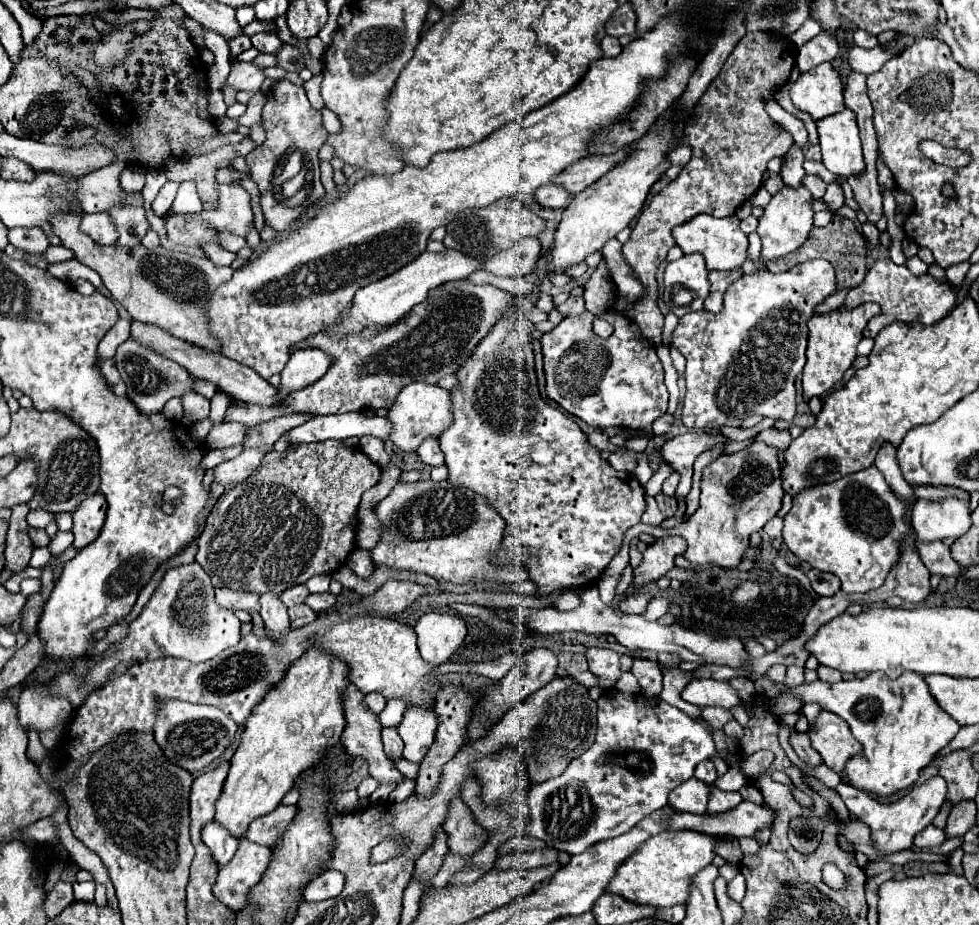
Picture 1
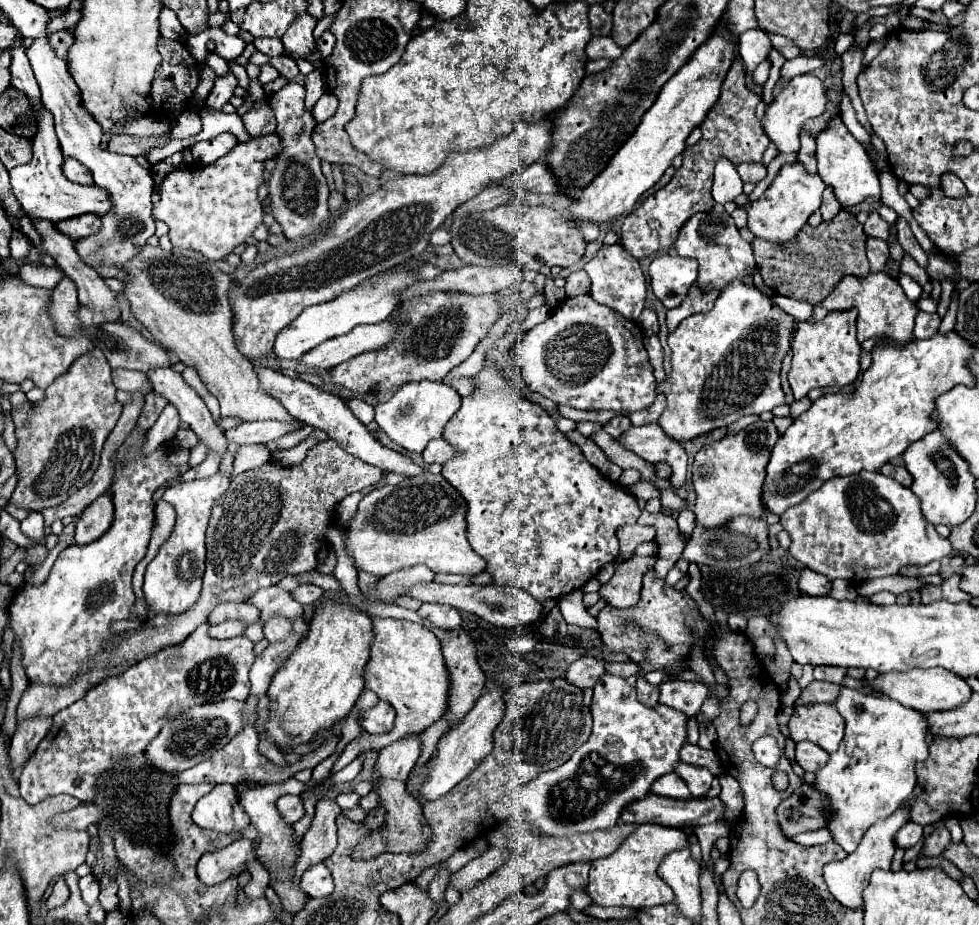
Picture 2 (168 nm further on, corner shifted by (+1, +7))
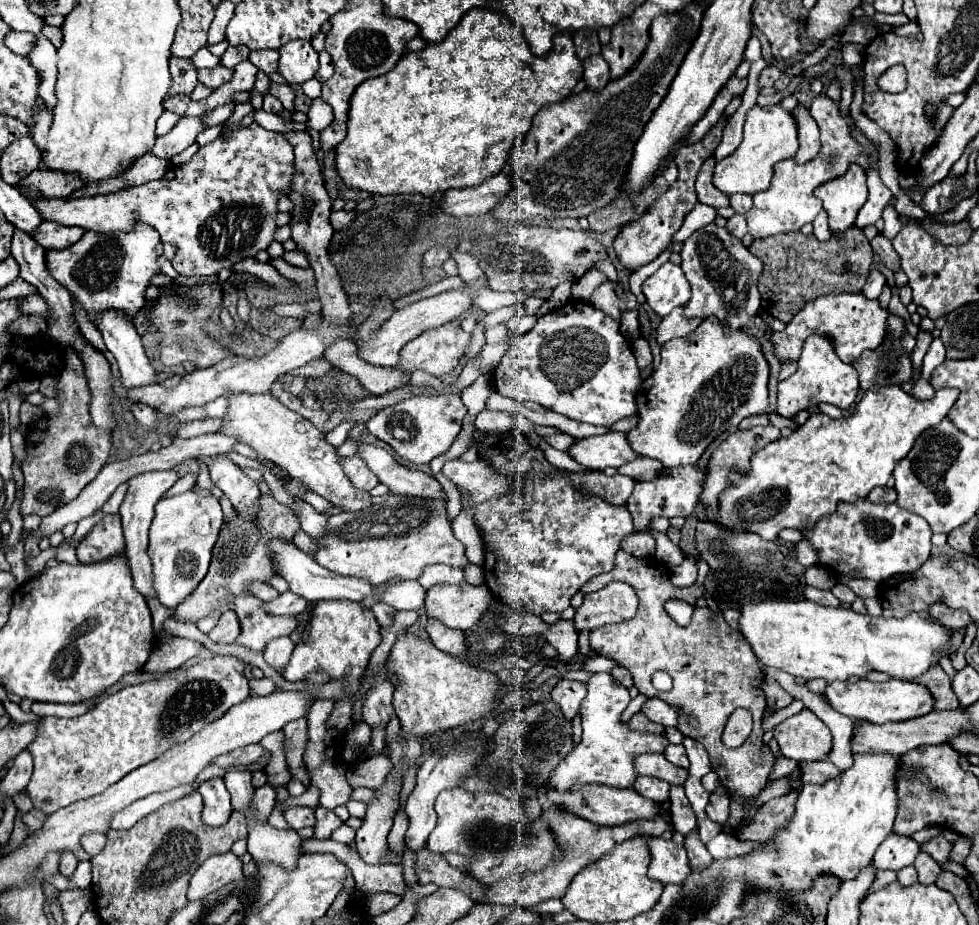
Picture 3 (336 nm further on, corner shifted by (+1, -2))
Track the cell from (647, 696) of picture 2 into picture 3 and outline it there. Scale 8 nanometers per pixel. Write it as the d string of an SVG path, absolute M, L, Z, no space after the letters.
M643 712L633 714L631 720L629 720L629 726L631 726L631 728L637 728L637 730L641 730L641 732L663 732L663 730L665 730L661 724L651 722Z

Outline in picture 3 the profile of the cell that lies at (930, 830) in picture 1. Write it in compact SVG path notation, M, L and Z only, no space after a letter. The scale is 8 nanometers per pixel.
M891 832L877 848L873 856L873 864L879 870L901 870L911 866L919 852L919 844L909 836L899 836Z

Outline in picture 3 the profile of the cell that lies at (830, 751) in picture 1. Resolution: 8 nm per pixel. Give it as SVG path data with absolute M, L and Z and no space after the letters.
M807 708L777 724L775 740L779 742L783 756L797 762L827 760L833 748L831 730Z

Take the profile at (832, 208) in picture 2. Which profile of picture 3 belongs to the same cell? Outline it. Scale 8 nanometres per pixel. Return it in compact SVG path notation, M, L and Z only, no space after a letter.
M821 210L817 214L817 218L813 220L813 234L817 240L829 240L831 238L831 230L829 230L829 222L827 222L827 212Z

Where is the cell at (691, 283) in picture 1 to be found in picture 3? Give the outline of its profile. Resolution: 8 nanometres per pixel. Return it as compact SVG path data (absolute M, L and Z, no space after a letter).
M671 262L663 264L653 276L643 282L643 294L653 312L659 316L671 314L673 308L683 306L691 298L689 280L685 278L681 266Z

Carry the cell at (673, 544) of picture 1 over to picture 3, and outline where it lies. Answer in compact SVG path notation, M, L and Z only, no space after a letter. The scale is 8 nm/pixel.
M611 582L609 586L585 596L575 614L575 628L595 630L603 624L625 622L637 614L637 594L623 582Z

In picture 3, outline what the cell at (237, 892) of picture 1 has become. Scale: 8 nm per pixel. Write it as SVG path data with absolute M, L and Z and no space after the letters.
M225 852L225 854L207 858L191 878L187 898L205 900L211 892L219 890L221 886L243 880L241 866L243 862L233 852Z

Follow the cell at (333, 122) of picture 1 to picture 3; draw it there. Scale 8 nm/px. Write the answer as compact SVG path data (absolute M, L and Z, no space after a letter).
M317 98L317 100L313 100L311 110L307 112L307 116L309 116L307 126L321 132L333 122L333 108L327 102L323 102L321 98Z

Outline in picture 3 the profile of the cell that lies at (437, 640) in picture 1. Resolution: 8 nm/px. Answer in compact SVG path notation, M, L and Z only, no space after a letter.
M441 584L427 590L427 616L455 630L469 630L485 608L493 602L493 594L485 586Z

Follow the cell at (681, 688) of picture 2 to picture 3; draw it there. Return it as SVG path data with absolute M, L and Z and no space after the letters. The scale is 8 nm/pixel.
M651 698L643 704L641 712L645 712L649 716L649 720L663 724L663 726L677 726L679 716L681 716L681 708L675 708L671 704L667 704L661 698Z

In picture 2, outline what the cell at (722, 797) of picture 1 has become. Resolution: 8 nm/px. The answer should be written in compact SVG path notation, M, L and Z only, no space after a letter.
M679 761L673 771L687 783L687 787L689 787L689 791L691 791L693 797L703 797L709 791L709 787L711 787L713 775L705 767L693 767L689 763Z

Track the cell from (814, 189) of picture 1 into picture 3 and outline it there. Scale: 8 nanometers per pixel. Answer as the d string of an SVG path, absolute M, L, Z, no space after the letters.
M803 106L795 108L793 114L797 116L797 124L799 124L799 152L797 152L795 162L805 164L805 162L811 162L821 150L819 128L817 128L815 120L811 118L811 114Z

